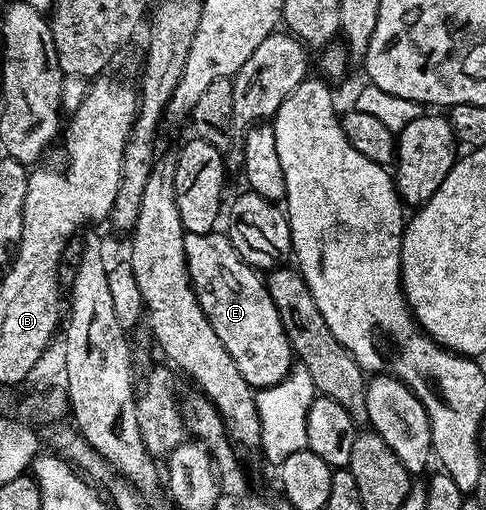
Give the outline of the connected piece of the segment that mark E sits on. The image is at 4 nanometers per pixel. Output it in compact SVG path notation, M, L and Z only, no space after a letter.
M214 229L207 233L186 234L185 260L189 284L193 286L207 321L231 355L235 368L250 387L270 387L283 381L294 370L293 347L283 329L275 301L271 301L266 280L245 264L241 254L231 245L228 234L221 232L220 235L219 232Z

